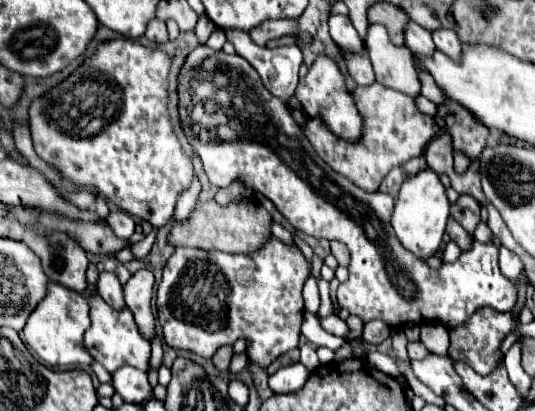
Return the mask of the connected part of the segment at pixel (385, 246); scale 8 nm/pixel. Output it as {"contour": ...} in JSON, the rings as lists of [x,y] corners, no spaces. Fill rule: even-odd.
{"contour":[[[264,90],[260,94],[260,108],[264,110],[264,114],[248,114],[248,132],[244,132],[246,116],[242,116],[240,120],[236,118],[236,122],[234,122],[234,118],[230,118],[230,114],[218,114],[218,94],[212,94],[212,104],[214,104],[212,108],[216,108],[216,114],[212,112],[212,122],[208,122],[206,106],[210,106],[210,96],[206,96],[206,94],[198,94],[198,96],[200,96],[198,98],[198,104],[200,104],[198,122],[192,124],[190,120],[188,122],[182,120],[182,124],[184,124],[190,144],[196,148],[196,152],[202,158],[208,180],[220,188],[230,186],[232,182],[240,180],[248,188],[270,198],[296,230],[316,236],[316,238],[328,236],[328,240],[340,240],[348,246],[350,256],[352,256],[348,266],[350,276],[348,276],[348,282],[340,284],[338,292],[336,292],[340,308],[346,308],[352,314],[360,316],[362,322],[382,320],[388,326],[404,326],[408,322],[438,320],[450,330],[454,326],[466,322],[466,318],[470,318],[470,314],[474,314],[478,308],[490,306],[498,312],[510,312],[514,308],[518,288],[512,280],[502,276],[502,272],[498,268],[498,248],[492,242],[486,242],[486,244],[474,242],[472,250],[462,252],[458,256],[458,260],[452,264],[442,264],[440,270],[432,270],[426,262],[414,258],[408,250],[402,250],[402,246],[398,246],[398,238],[394,238],[394,230],[390,230],[390,214],[394,208],[394,198],[388,194],[382,194],[382,192],[364,192],[354,182],[350,182],[348,178],[334,172],[328,164],[324,164],[322,158],[310,146],[302,128],[294,122],[286,102],[274,98],[270,92]],[[220,122],[232,124],[232,130],[230,128],[218,130]]]}

